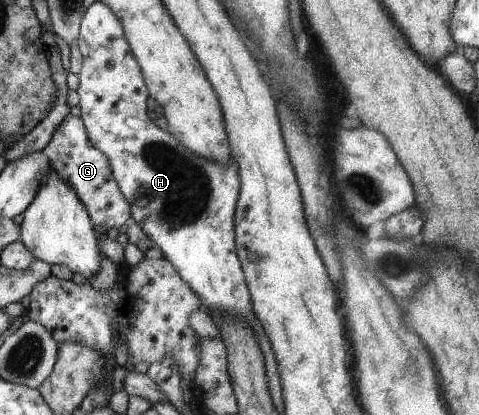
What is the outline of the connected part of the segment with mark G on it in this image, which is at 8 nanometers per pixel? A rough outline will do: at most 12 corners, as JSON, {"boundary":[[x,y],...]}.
{"boundary":[[67,114],[42,151],[96,230],[117,229],[129,204],[108,159]]}

